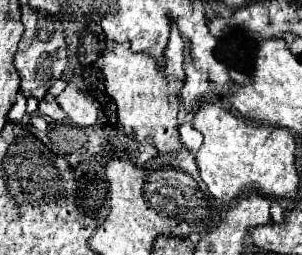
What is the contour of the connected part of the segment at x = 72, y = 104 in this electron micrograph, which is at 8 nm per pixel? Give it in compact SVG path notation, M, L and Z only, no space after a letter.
M68 85L58 97L56 97L58 105L62 107L62 111L66 113L66 117L70 121L74 121L78 127L88 127L96 123L96 107L94 103L88 99L86 93L82 93L78 87Z

